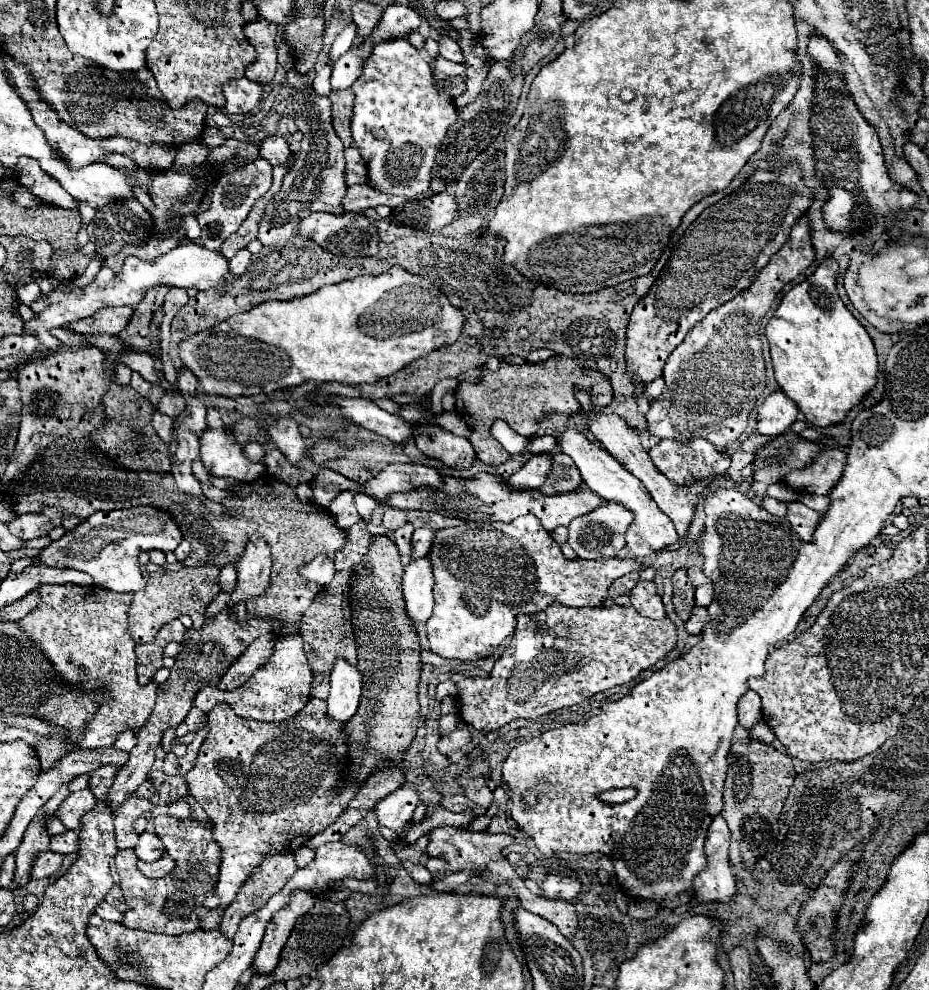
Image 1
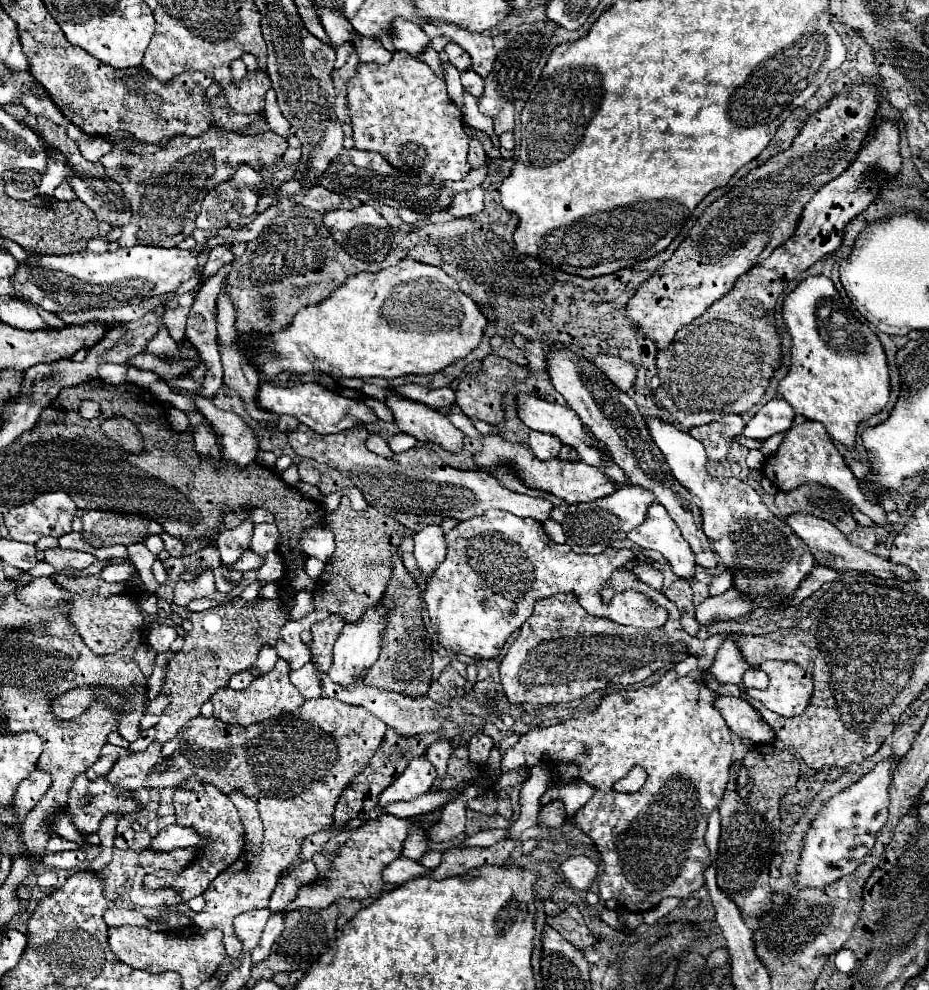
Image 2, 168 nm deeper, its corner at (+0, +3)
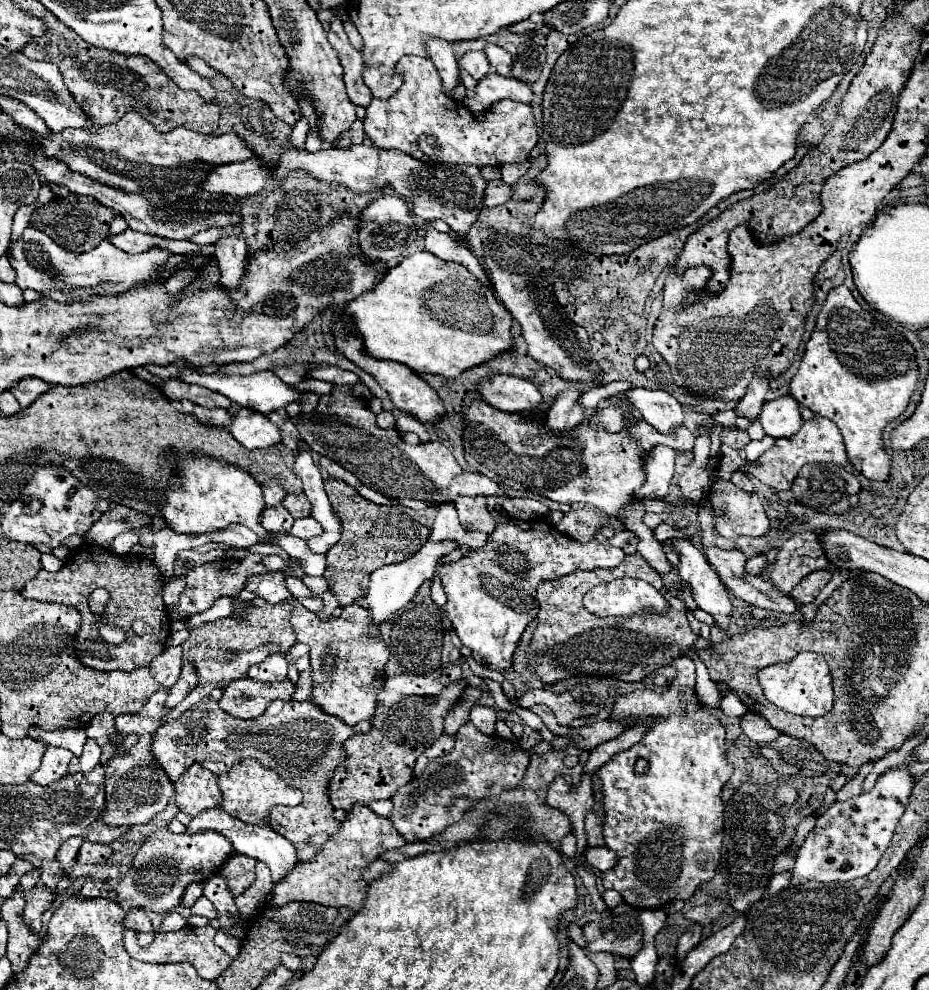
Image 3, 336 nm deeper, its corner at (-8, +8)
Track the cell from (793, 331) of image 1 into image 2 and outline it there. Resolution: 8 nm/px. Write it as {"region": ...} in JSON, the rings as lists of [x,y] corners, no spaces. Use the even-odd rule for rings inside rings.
{"region":[[[825,275],[803,279],[785,297],[781,315],[791,335],[791,367],[777,385],[779,395],[795,413],[823,423],[833,439],[853,447],[857,425],[889,401],[887,359],[877,335],[865,323],[853,321]]]}

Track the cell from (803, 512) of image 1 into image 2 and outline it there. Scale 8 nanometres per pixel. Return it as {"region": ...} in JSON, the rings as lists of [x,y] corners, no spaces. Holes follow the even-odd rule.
{"region":[[[793,513],[789,515],[787,519],[787,525],[805,541],[805,545],[813,551],[813,557],[817,559],[817,565],[823,565],[823,567],[831,567],[831,569],[837,569],[837,571],[847,571],[847,569],[857,569],[857,571],[867,571],[867,573],[873,573],[881,579],[903,579],[903,581],[909,581],[913,579],[913,573],[903,567],[903,565],[893,565],[889,563],[887,559],[881,559],[877,555],[871,555],[859,547],[855,547],[833,523],[829,523],[827,519],[821,519],[817,515],[811,515],[811,513]]]}

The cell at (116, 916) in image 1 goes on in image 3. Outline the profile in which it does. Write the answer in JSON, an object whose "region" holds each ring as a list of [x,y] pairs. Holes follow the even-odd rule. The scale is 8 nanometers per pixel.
{"region":[[[129,910],[123,924],[125,924],[125,928],[135,930],[135,932],[151,932],[153,930],[151,920],[143,910]]]}

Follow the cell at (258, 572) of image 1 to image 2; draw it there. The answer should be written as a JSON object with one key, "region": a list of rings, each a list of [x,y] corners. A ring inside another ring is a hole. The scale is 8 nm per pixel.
{"region":[[[259,523],[253,529],[253,541],[251,541],[251,551],[259,557],[267,557],[267,553],[275,551],[279,545],[279,531],[275,523]]]}

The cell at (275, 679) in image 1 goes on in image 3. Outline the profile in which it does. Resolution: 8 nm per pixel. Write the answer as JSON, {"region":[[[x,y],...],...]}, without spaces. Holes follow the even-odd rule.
{"region":[[[245,676],[245,678],[239,678],[237,682],[229,682],[229,686],[223,690],[223,698],[219,700],[219,706],[221,706],[221,710],[231,714],[233,718],[257,718],[267,710],[267,706],[273,700],[289,702],[293,690],[295,690],[295,686],[289,680],[283,680],[283,682],[259,682],[259,680],[251,680],[251,678]]]}

